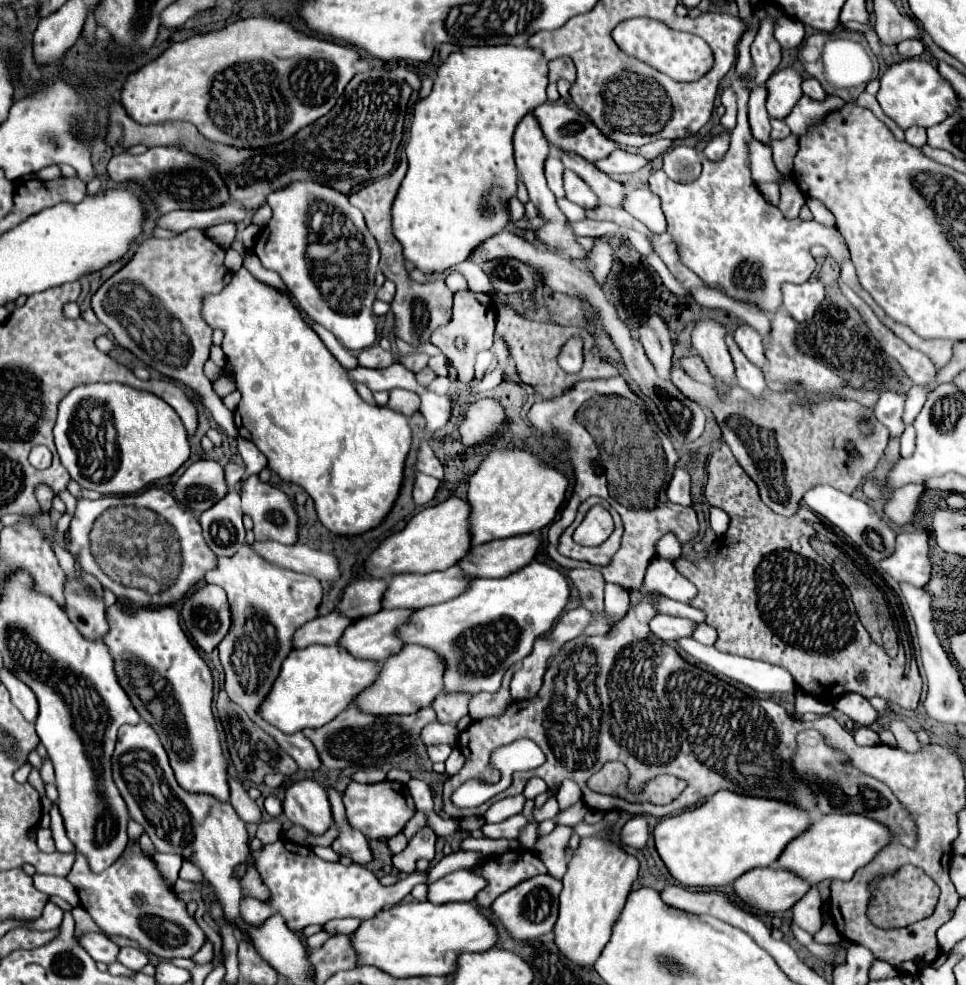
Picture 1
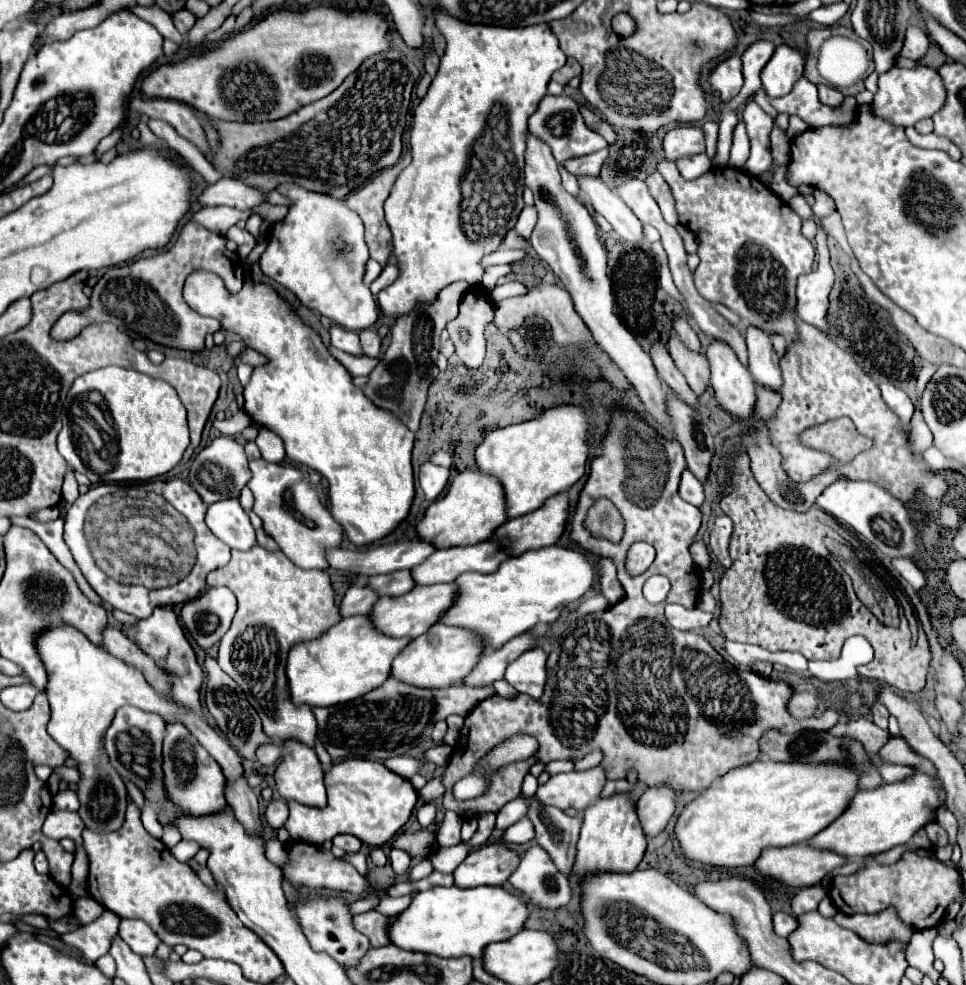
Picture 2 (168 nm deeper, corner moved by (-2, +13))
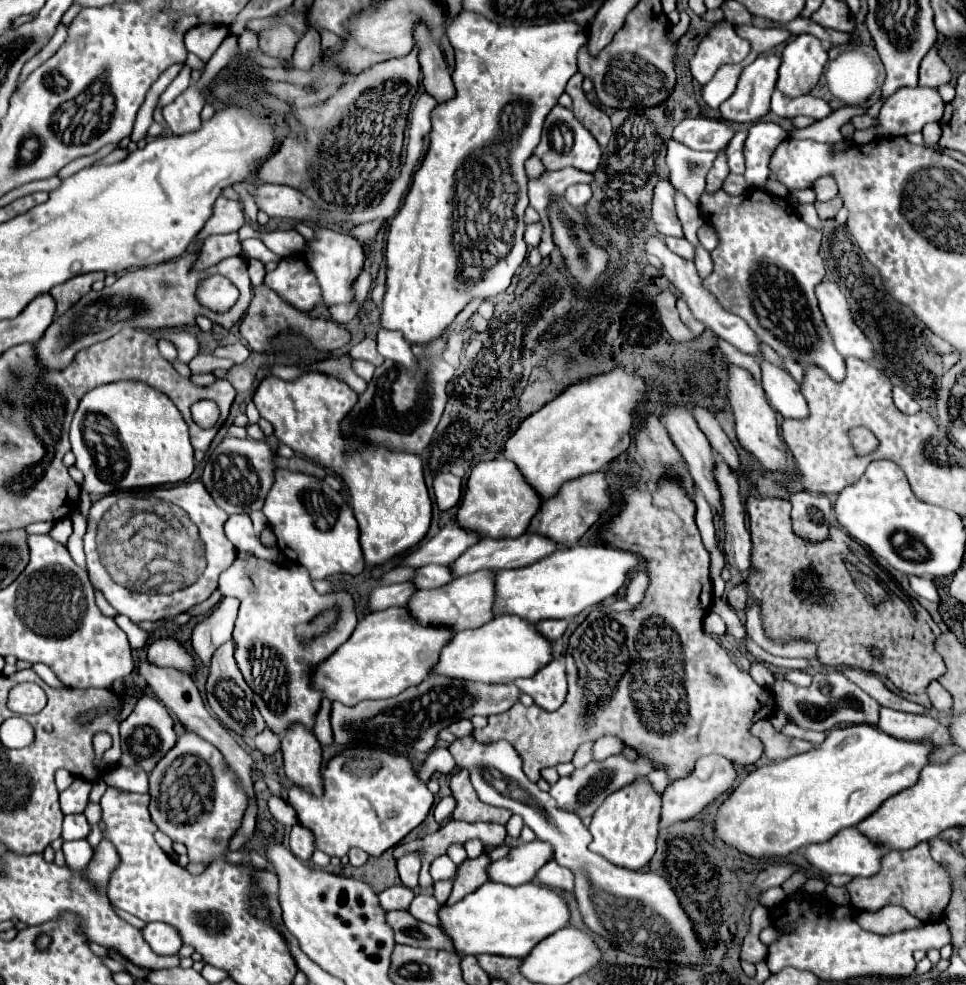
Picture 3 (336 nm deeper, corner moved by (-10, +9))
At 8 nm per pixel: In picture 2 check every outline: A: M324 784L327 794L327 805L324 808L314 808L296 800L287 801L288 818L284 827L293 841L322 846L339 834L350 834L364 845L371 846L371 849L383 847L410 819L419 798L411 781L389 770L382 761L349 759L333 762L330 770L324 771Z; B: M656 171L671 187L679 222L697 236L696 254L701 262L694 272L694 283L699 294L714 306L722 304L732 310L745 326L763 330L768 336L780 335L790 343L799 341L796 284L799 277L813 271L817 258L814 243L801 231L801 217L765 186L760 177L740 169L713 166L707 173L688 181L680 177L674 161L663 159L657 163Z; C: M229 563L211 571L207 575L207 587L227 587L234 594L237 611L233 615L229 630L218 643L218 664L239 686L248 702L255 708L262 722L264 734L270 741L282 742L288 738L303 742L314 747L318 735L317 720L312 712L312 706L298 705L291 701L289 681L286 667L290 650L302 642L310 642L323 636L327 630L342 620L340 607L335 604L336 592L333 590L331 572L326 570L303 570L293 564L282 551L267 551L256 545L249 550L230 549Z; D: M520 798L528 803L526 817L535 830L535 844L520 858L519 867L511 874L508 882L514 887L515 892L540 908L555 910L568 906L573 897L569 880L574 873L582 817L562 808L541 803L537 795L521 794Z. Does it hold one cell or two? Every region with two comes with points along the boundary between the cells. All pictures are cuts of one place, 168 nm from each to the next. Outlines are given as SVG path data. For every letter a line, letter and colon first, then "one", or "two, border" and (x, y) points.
A: one
B: one
C: one
D: two, border (535, 844), (549, 856), (555, 867), (569, 879)

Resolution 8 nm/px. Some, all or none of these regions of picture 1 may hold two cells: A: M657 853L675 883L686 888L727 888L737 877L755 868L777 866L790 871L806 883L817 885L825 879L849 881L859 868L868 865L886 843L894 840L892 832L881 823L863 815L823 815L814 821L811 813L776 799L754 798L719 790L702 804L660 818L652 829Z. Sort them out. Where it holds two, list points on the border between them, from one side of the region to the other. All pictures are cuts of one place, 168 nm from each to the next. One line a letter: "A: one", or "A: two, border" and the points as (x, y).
A: two, border (811, 818), (804, 829), (782, 849), (774, 861), (775, 864)

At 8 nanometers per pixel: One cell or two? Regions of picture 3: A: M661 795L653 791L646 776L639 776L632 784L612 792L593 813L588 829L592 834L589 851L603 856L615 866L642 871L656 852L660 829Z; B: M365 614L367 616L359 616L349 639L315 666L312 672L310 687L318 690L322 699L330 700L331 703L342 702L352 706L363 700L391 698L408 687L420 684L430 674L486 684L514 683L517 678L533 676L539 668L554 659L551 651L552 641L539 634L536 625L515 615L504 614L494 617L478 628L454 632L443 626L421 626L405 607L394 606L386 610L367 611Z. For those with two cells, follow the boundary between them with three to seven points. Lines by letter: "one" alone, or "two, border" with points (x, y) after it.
A: one
B: two, border (454, 632), (440, 649), (436, 662), (430, 668), (430, 673)

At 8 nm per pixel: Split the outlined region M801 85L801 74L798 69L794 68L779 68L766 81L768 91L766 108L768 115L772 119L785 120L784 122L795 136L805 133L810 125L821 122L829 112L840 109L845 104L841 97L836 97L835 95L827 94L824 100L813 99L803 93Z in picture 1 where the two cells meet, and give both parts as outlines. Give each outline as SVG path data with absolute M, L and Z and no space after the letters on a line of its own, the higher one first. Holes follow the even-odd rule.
M779 68L766 81L768 97L766 108L772 119L786 119L801 100L802 78L798 69Z
M803 94L784 122L791 129L792 134L799 136L805 133L810 125L821 122L829 112L840 109L843 104L845 101L835 95L827 94L824 100L816 100Z

